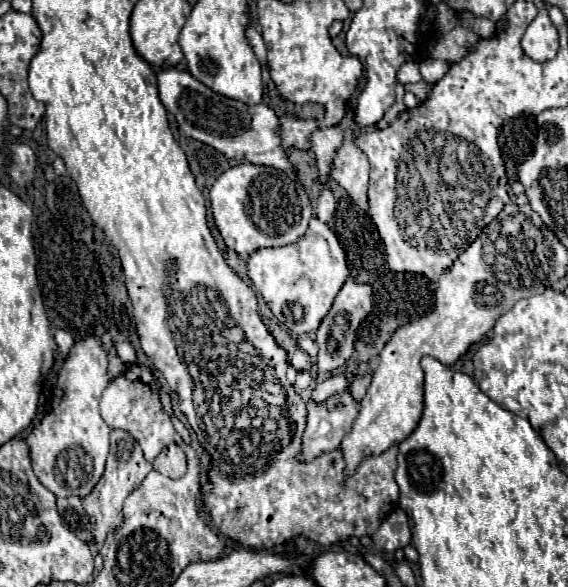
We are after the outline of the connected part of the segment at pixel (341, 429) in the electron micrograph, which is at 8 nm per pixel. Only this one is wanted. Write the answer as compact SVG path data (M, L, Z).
M350 392L328 398L324 406L312 406L312 402L308 402L308 422L302 434L302 450L298 458L310 462L326 452L338 450L342 438L352 428L358 410L360 402L352 402Z

